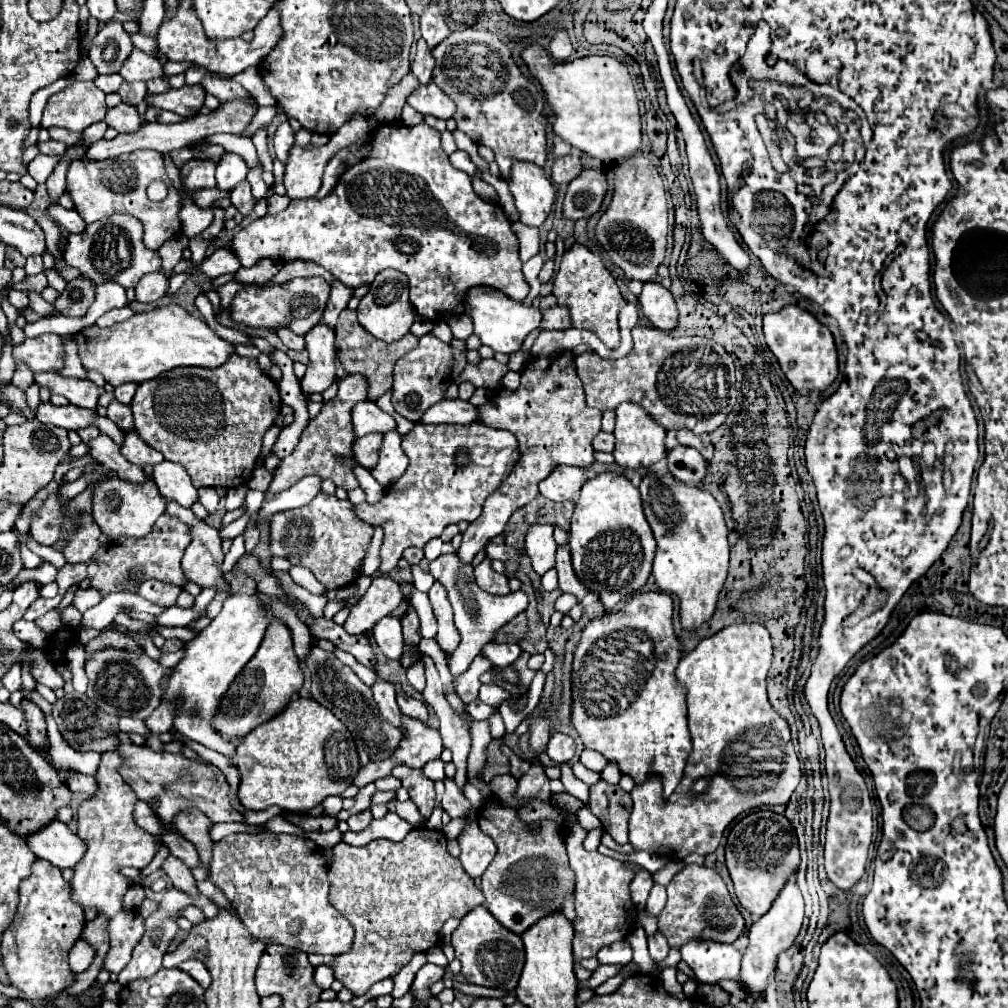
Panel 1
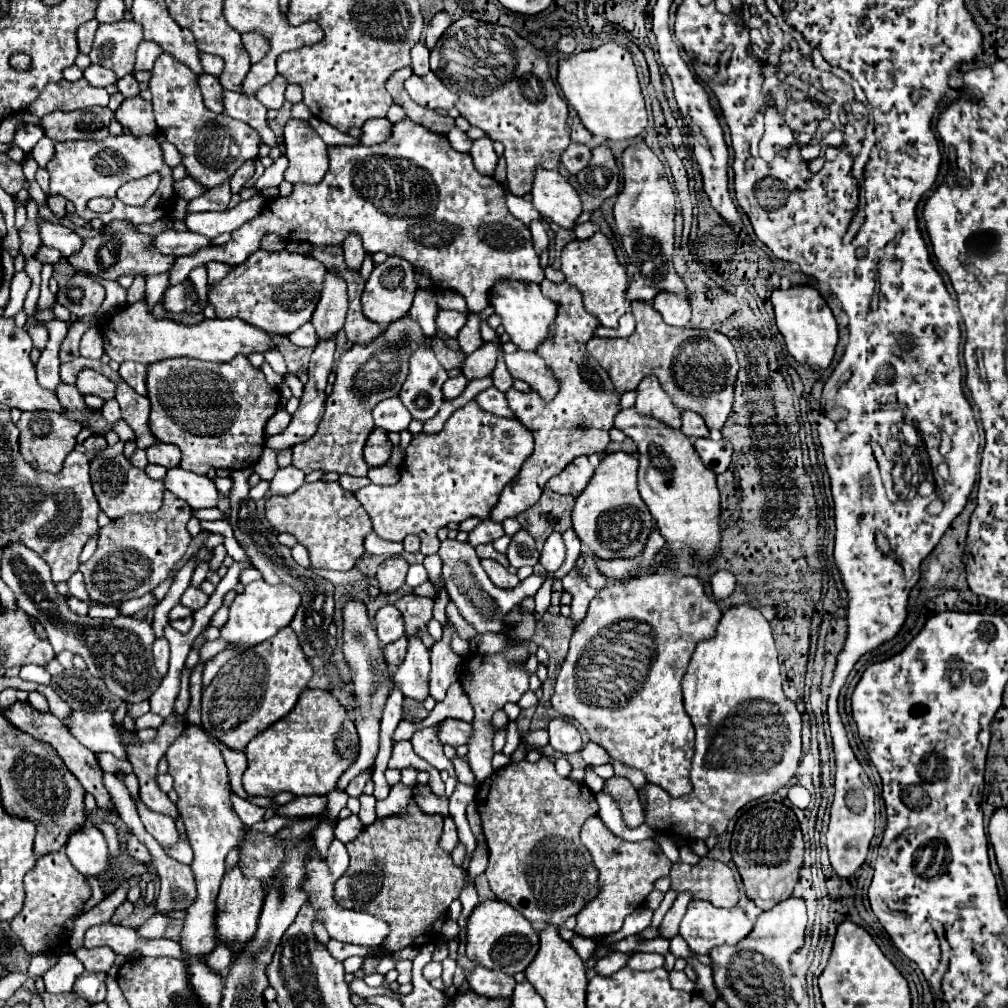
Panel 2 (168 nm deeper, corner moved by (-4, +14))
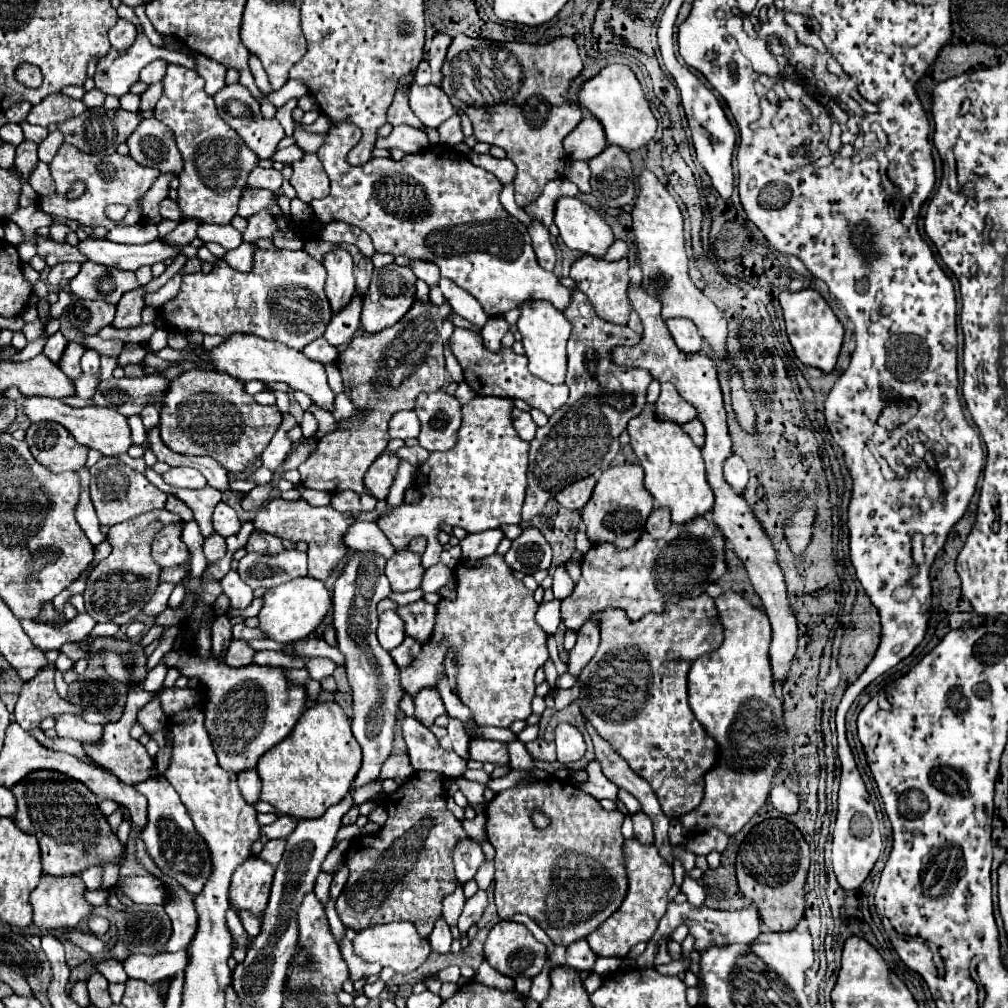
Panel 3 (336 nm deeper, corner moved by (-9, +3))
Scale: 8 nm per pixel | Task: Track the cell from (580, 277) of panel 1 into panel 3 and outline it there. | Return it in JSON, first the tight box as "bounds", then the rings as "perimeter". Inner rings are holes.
{"bounds":[571,255,631,325],"perimeter":[[[583,255],[581,259],[577,259],[571,265],[571,279],[577,283],[577,289],[587,295],[595,313],[609,323],[627,325],[629,313],[631,313],[631,303],[629,303],[629,297],[627,297],[627,287],[629,287],[627,269],[629,269],[629,265],[627,265],[625,257],[609,263],[609,261],[603,261],[603,259],[593,259],[591,255]]]}

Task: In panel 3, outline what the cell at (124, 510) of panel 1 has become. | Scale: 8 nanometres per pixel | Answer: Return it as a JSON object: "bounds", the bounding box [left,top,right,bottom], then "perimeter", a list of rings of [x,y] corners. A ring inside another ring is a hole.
{"bounds":[91,457,167,525],"perimeter":[[[101,457],[93,467],[91,467],[91,501],[95,505],[97,517],[101,525],[117,525],[127,519],[133,519],[137,515],[163,509],[167,495],[159,491],[155,485],[151,485],[143,473],[129,469],[115,457]]]}

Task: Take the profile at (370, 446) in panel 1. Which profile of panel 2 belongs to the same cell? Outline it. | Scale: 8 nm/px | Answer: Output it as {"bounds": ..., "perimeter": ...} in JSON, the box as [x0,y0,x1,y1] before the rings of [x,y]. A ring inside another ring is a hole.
{"bounds":[364,428,392,468],"perimeter":[[[376,428],[370,436],[368,436],[368,442],[366,442],[366,448],[364,448],[364,460],[370,468],[378,468],[378,466],[384,466],[388,462],[392,454],[392,442],[388,440],[386,432]]]}

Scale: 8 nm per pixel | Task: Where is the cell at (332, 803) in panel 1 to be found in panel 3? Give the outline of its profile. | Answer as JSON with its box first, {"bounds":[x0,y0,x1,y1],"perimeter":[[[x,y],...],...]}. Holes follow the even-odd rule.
{"bounds":[261,817,299,839],"perimeter":[[[279,817],[275,823],[271,823],[271,825],[265,825],[265,827],[261,827],[263,829],[263,833],[269,837],[269,839],[285,839],[295,827],[297,827],[297,823],[299,823],[299,819],[293,819],[293,817]]]}

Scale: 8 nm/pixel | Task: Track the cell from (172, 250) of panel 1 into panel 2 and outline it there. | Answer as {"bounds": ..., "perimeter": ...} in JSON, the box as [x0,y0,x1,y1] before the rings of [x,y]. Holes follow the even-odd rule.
{"bounds":[188,265,207,312],"perimeter":[[[204,265],[197,267],[197,272],[190,272],[188,279],[195,285],[199,296],[198,303],[201,305],[200,312],[204,311],[207,305],[207,270]]]}

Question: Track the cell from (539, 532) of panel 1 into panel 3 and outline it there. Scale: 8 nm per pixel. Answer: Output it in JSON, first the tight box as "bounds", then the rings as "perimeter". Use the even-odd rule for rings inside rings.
{"bounds":[553,565,573,599],"perimeter":[[[557,565],[553,573],[553,593],[557,599],[565,599],[573,593],[573,581],[565,569],[565,565]]]}

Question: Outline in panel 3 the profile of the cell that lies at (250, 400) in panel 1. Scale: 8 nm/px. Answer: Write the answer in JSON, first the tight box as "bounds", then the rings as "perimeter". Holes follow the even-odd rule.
{"bounds":[159,369,281,473],"perimeter":[[[191,369],[171,379],[159,417],[161,439],[171,451],[213,457],[229,473],[245,471],[265,451],[281,423],[279,409],[257,403],[239,379],[205,369]]]}

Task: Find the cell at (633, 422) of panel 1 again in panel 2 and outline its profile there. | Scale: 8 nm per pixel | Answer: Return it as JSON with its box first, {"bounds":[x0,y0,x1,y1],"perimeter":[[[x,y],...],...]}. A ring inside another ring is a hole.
{"bounds":[636,376,682,428],"perimeter":[[[646,376],[638,384],[638,398],[636,398],[636,408],[640,414],[652,414],[656,420],[666,422],[672,428],[680,428],[680,414],[682,410],[672,404],[668,394],[662,390],[658,378]]]}

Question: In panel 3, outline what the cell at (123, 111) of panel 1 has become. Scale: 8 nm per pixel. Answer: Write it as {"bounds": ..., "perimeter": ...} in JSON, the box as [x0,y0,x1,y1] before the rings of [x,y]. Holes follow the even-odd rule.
{"bounds":[127,117,183,173],"perimeter":[[[155,117],[143,119],[133,135],[127,139],[129,155],[147,167],[155,167],[161,173],[179,173],[183,167],[181,153],[175,145],[173,131]]]}

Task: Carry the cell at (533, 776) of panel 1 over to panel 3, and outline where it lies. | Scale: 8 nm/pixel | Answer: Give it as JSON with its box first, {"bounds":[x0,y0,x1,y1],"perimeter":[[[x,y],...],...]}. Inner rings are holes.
{"bounds":[485,779,627,945],"perimeter":[[[541,779],[521,781],[515,787],[497,793],[493,801],[487,803],[485,815],[487,839],[495,847],[495,905],[501,919],[525,913],[551,937],[555,945],[571,945],[577,939],[585,939],[619,909],[627,891],[627,877],[621,859],[621,811],[605,811],[593,795],[581,791],[569,781]],[[535,809],[549,819],[545,829],[535,827],[531,819]]]}

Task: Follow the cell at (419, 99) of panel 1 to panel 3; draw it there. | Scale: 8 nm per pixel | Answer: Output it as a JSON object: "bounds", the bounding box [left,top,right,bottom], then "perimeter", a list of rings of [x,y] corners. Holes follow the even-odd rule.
{"bounds":[409,83,459,127],"perimeter":[[[413,83],[409,91],[409,107],[417,115],[417,119],[427,127],[439,127],[443,121],[459,113],[451,105],[445,91],[437,85],[419,87]]]}

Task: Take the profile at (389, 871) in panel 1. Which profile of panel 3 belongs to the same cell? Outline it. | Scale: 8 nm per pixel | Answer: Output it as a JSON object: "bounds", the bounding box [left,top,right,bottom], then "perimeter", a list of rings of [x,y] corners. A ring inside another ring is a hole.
{"bounds":[335,771,467,939],"perimeter":[[[417,771],[407,783],[403,783],[401,787],[399,787],[399,791],[395,791],[395,793],[391,793],[391,795],[387,795],[385,799],[383,799],[383,803],[387,803],[387,813],[389,813],[389,819],[387,819],[387,823],[379,829],[379,833],[377,835],[359,835],[357,839],[353,839],[351,841],[351,847],[349,847],[349,851],[347,851],[347,857],[345,857],[345,863],[349,865],[349,879],[347,879],[347,883],[345,883],[345,889],[341,891],[341,895],[337,897],[337,901],[335,901],[335,909],[337,909],[337,915],[339,915],[339,919],[345,923],[345,917],[359,917],[359,915],[363,915],[365,917],[365,921],[411,921],[415,927],[417,927],[417,931],[419,931],[419,935],[423,937],[423,939],[427,939],[429,937],[429,933],[433,931],[433,925],[435,925],[435,921],[441,917],[441,899],[445,897],[445,895],[449,895],[449,893],[453,893],[453,889],[455,889],[455,871],[453,871],[453,845],[461,839],[461,837],[465,837],[467,833],[463,831],[463,827],[461,827],[461,823],[453,817],[453,813],[445,807],[445,791],[443,791],[443,775],[439,775],[439,773],[431,773],[431,771]]]}

